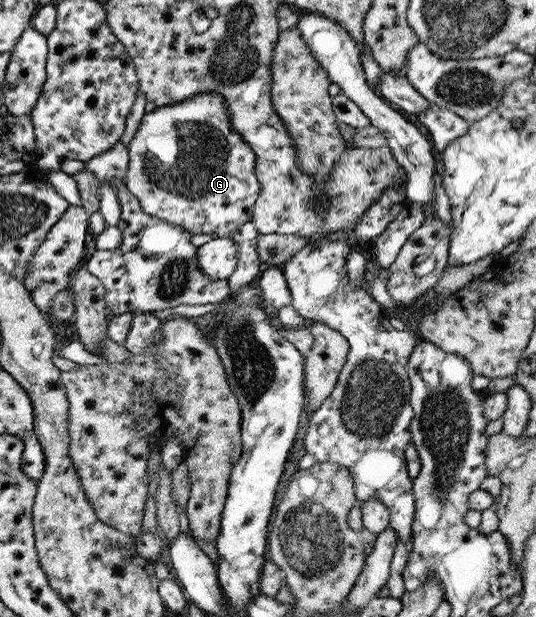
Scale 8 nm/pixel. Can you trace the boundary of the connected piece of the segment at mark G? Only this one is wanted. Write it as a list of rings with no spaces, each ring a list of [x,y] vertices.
[[[211,91],[193,95],[188,99],[179,101],[172,105],[155,107],[151,112],[146,112],[140,120],[136,133],[127,142],[127,170],[125,173],[125,186],[132,195],[136,196],[139,206],[144,213],[153,218],[161,219],[171,225],[182,227],[191,235],[196,233],[210,233],[214,238],[230,238],[234,235],[234,229],[242,225],[245,221],[251,221],[251,209],[255,204],[259,194],[259,183],[254,173],[255,155],[254,152],[243,142],[243,139],[233,130],[229,120],[227,109],[225,108],[223,97]]]

